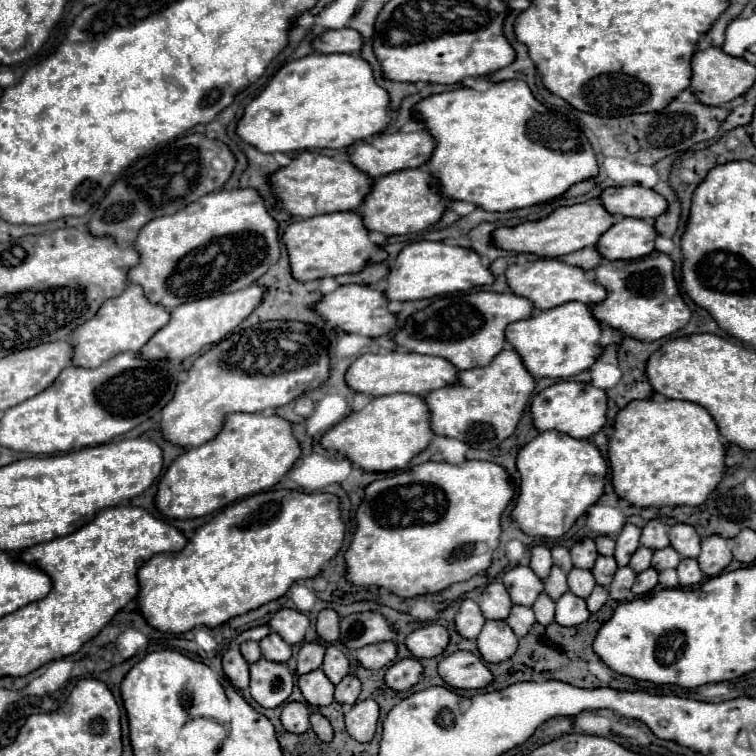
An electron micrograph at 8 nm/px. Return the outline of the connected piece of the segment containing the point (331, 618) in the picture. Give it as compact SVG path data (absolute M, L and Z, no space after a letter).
M324 609L318 615L316 631L326 643L334 643L340 637L340 615L334 609Z

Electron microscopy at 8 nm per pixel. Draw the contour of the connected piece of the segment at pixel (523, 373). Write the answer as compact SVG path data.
M514 349L500 351L490 365L456 373L456 383L426 393L430 429L436 435L458 439L472 449L494 449L510 437L534 391L534 377L522 365Z

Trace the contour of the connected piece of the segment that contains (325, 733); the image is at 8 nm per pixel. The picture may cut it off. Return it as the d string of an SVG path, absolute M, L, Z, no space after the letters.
M312 713L312 715L310 715L310 723L312 723L314 733L316 733L316 735L318 735L318 737L320 737L324 743L332 741L334 731L332 731L330 721L328 721L324 715L320 715L320 713Z

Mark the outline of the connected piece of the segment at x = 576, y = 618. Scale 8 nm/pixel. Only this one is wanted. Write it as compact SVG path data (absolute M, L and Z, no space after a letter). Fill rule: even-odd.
M568 591L564 593L564 597L556 601L556 623L564 627L574 627L588 621L588 617L590 617L590 611L582 597Z

